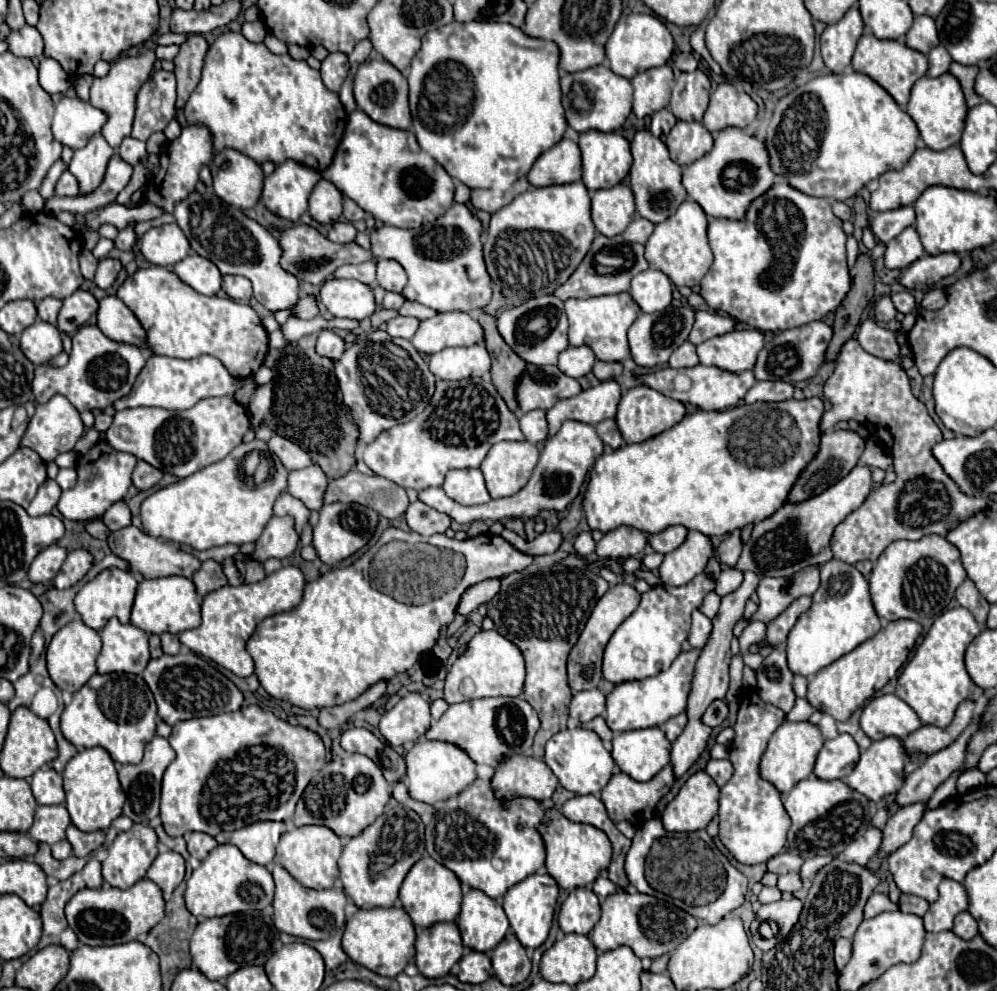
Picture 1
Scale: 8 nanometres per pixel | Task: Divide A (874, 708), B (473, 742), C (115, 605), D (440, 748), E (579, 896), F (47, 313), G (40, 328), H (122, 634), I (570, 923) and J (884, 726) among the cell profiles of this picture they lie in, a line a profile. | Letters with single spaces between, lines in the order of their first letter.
A J
B
C
D
E I
F
G
H

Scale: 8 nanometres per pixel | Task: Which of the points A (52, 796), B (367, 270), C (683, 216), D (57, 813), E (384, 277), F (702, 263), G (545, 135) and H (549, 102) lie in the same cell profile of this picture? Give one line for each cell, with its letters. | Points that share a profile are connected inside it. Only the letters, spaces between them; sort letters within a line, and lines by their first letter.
A
B
C F
D
E
G H

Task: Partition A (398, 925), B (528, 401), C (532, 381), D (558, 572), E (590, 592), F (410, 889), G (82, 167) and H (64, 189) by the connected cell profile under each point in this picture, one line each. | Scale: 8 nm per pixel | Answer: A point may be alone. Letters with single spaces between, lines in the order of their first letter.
A
B C
D E
F
G
H

